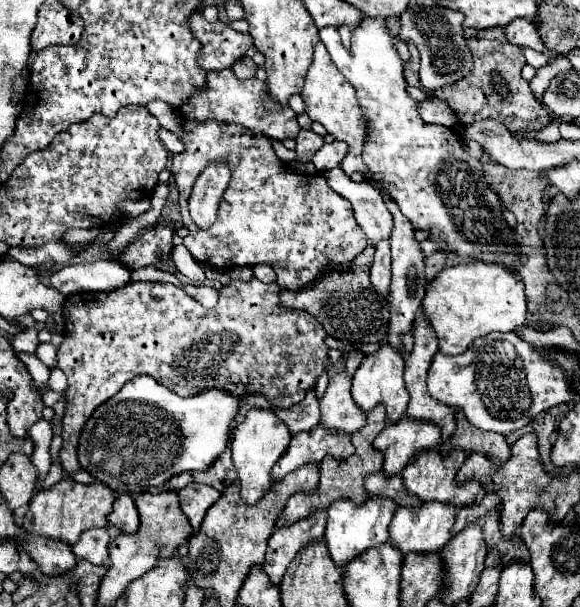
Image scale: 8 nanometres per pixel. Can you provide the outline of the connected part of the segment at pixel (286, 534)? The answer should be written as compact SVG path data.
M319 510L315 518L305 518L303 522L295 522L295 526L283 526L273 530L265 554L265 564L263 564L263 570L267 572L273 584L277 586L281 584L291 560L309 542L323 538L325 522L327 522L327 514L325 510Z

